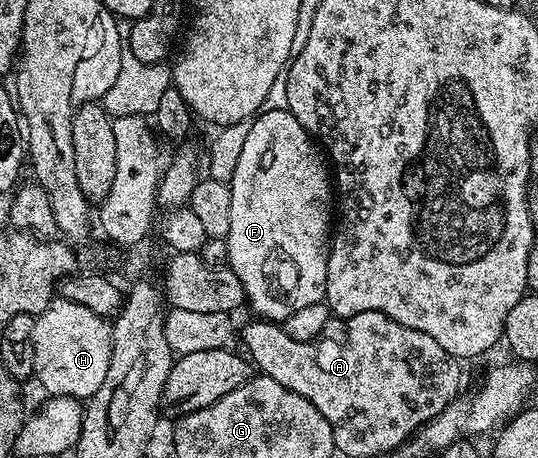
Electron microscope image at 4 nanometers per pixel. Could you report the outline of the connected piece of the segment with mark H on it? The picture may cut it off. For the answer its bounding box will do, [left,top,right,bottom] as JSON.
[34,298,112,401]

